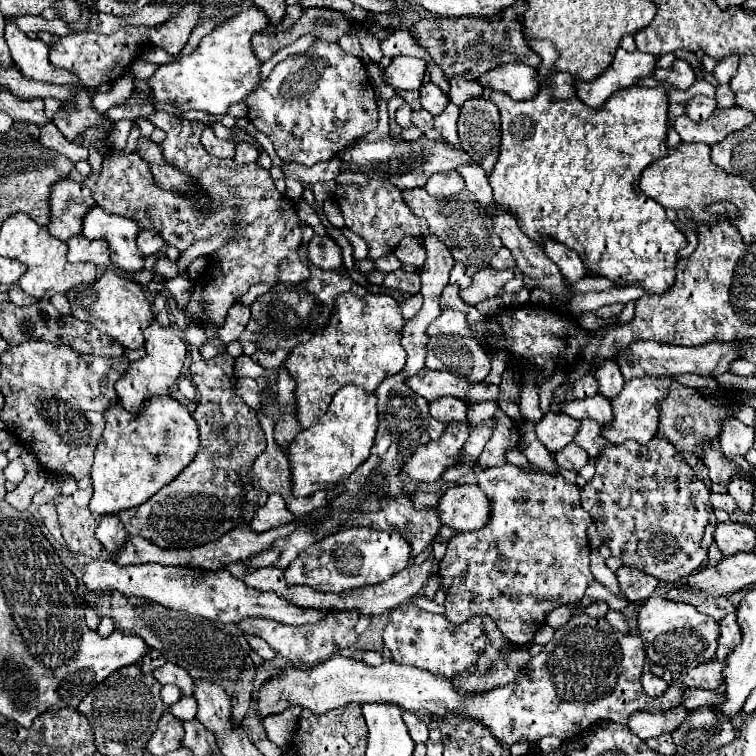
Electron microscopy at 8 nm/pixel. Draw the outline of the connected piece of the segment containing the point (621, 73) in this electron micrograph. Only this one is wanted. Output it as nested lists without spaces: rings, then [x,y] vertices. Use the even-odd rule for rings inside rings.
[[[619,48],[615,60],[603,74],[591,82],[575,82],[575,94],[579,100],[583,100],[583,104],[599,108],[613,92],[633,86],[639,76],[651,76],[655,70],[655,60],[657,56],[647,56],[639,50],[627,52]]]

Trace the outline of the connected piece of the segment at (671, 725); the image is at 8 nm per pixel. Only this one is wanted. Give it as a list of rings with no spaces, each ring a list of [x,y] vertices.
[[[675,706],[667,712],[635,712],[635,716],[631,716],[629,724],[631,730],[641,738],[647,740],[651,736],[661,736],[665,732],[673,732],[675,728],[679,728],[683,724],[683,720],[687,718],[689,710],[685,706]]]

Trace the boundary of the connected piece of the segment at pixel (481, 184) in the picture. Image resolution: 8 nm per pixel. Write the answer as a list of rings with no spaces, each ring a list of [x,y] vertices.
[[[463,166],[457,168],[459,174],[465,178],[467,188],[475,194],[475,198],[483,204],[483,208],[497,208],[497,202],[493,200],[493,190],[487,182],[487,174],[479,166]]]

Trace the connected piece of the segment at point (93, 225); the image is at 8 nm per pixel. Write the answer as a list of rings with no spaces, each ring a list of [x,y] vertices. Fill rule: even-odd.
[[[95,206],[83,220],[83,236],[89,240],[105,238],[109,244],[111,262],[115,268],[133,274],[143,270],[145,256],[137,248],[139,226],[123,216],[111,216]]]

